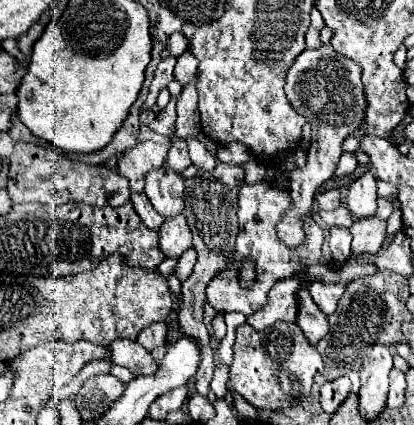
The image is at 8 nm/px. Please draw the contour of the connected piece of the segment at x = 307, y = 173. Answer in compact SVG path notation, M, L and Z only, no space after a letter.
M322 44L318 50L306 48L290 66L286 74L286 96L290 106L296 112L302 112L306 120L312 126L312 144L308 148L308 162L304 168L296 168L290 152L276 158L276 166L290 176L290 196L292 196L292 208L282 216L282 222L278 224L278 236L288 246L300 244L304 240L304 230L300 218L304 214L312 212L314 192L320 184L324 184L328 178L332 178L340 154L342 154L342 142L360 128L364 120L364 88L360 80L360 66L354 60L348 60L346 56L340 56L330 44Z

